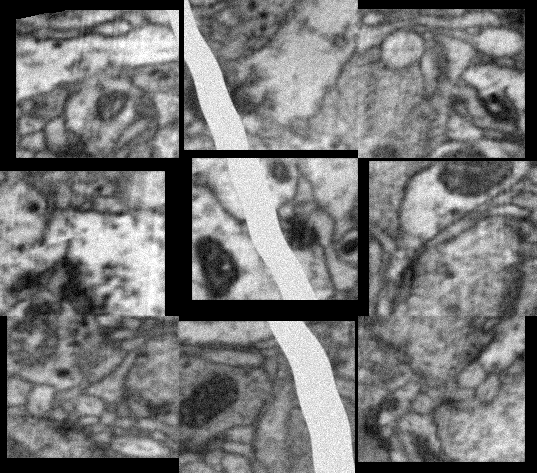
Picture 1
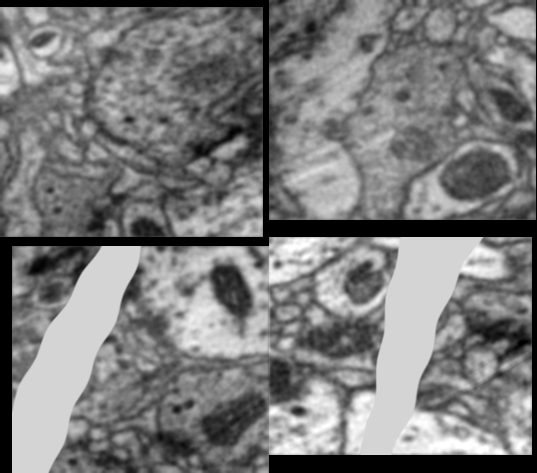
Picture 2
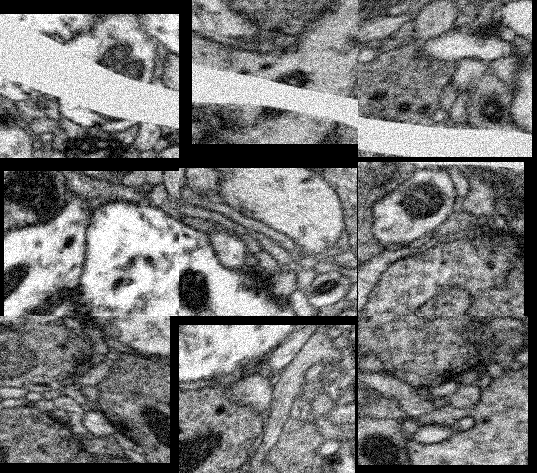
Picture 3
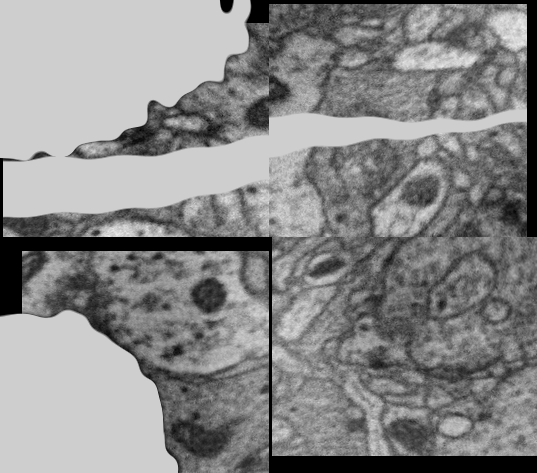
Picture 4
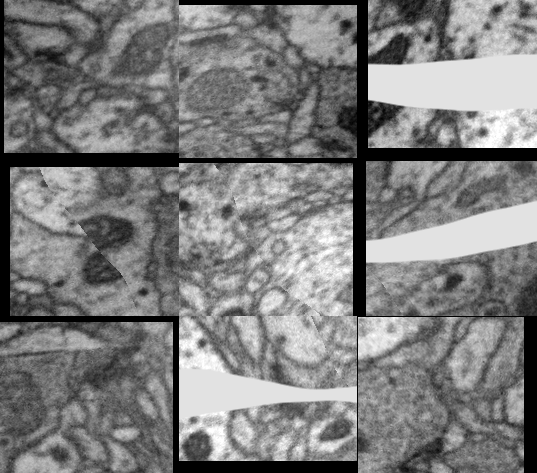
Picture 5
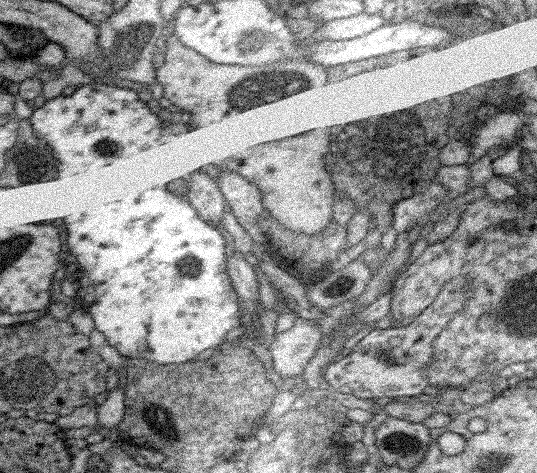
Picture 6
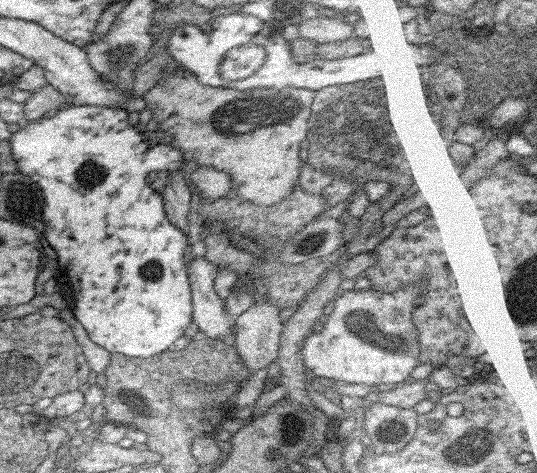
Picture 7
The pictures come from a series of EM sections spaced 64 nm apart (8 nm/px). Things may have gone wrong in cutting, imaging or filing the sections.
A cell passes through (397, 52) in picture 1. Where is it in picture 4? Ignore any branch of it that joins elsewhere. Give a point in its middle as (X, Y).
(423, 19)

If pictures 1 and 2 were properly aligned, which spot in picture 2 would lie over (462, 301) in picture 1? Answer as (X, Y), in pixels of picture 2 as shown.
(162, 87)

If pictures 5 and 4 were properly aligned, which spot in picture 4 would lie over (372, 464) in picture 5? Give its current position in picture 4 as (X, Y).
(216, 464)

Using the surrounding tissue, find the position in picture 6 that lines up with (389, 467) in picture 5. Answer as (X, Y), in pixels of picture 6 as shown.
(218, 457)

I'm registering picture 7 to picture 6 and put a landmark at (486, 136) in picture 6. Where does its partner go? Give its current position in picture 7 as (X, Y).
(498, 116)

